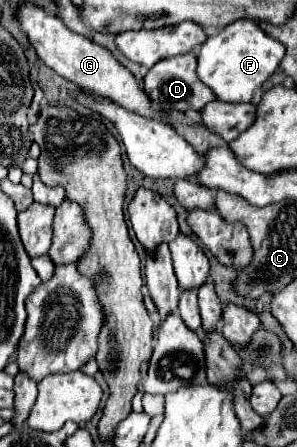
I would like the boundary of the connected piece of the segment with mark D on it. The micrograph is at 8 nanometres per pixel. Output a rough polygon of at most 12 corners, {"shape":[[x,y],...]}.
{"shape":[[197,55],[161,59],[143,79],[157,109],[199,113],[215,93]]}

